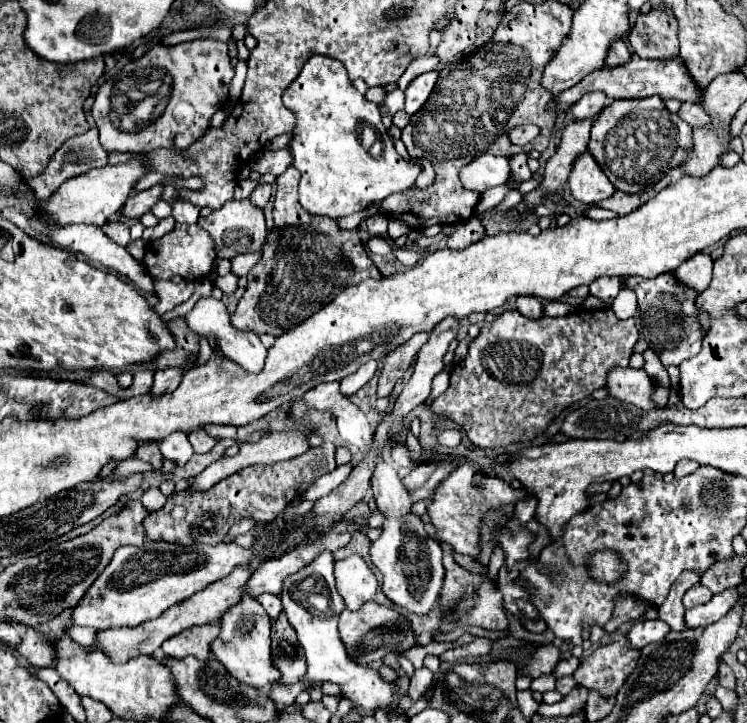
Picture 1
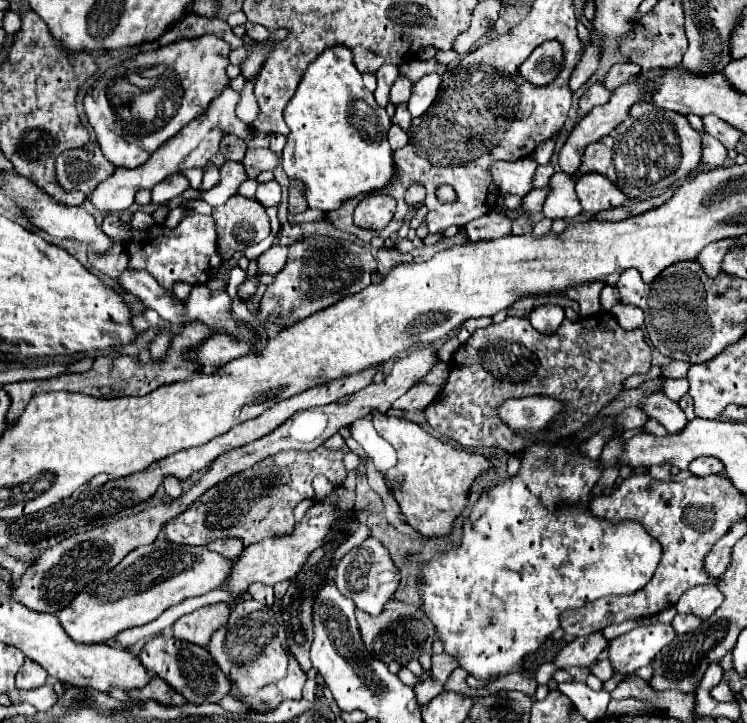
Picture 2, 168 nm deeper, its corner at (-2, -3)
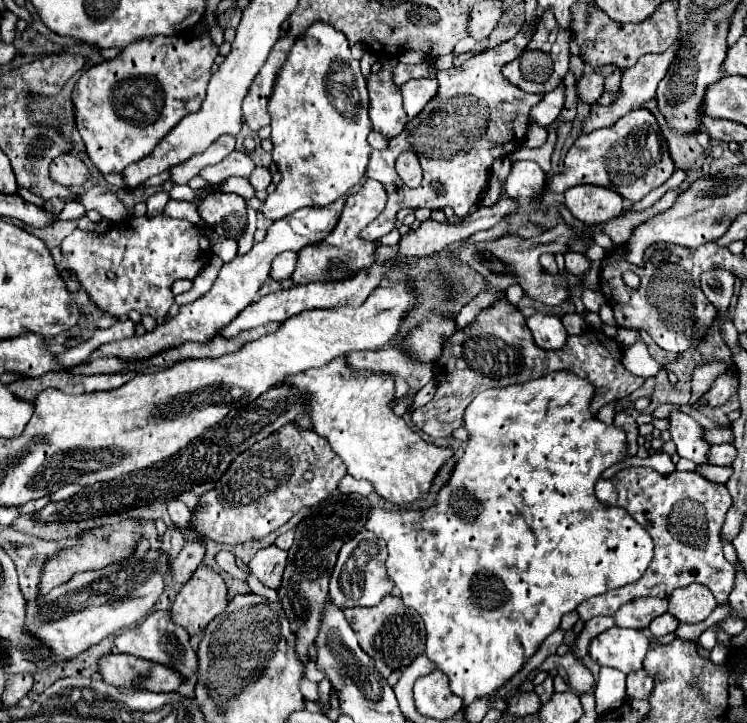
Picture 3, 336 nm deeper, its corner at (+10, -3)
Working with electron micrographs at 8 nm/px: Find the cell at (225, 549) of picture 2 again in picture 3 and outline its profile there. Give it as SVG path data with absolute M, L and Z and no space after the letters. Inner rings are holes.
M186 543L184 549L178 553L178 557L172 561L170 565L170 579L176 585L184 585L192 573L196 571L196 567L202 563L206 553L206 547L200 543Z

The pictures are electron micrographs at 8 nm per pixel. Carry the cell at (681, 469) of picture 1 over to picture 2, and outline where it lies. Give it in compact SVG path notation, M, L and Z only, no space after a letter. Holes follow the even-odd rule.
M700 457L700 459L694 459L688 467L688 471L692 475L698 475L698 477L704 477L704 475L712 475L712 473L724 473L724 467L718 459L714 457Z

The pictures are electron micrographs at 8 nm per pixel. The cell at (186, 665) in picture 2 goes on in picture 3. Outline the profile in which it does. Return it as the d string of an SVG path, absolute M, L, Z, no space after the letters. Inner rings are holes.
M170 611L150 613L140 625L130 627L128 631L122 631L120 635L116 635L114 645L116 645L118 653L128 653L128 655L136 655L136 657L142 657L142 659L148 659L154 663L170 665L184 679L192 677L198 671L198 659L196 659L194 649L190 647L190 635L184 631L184 627L172 623Z

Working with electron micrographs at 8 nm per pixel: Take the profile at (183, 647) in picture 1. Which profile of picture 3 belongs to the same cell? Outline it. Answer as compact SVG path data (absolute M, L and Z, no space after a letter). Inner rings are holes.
M200 565L192 579L180 589L170 613L174 623L182 625L190 635L200 633L228 605L226 585L220 573Z

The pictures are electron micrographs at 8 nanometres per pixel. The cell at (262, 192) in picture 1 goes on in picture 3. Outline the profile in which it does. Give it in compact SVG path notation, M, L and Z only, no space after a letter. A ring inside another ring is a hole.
M256 165L256 169L254 169L252 175L250 175L250 183L252 183L252 187L254 187L256 191L266 191L266 187L270 185L270 181L272 181L272 173L270 173L270 169L264 167L264 165Z

